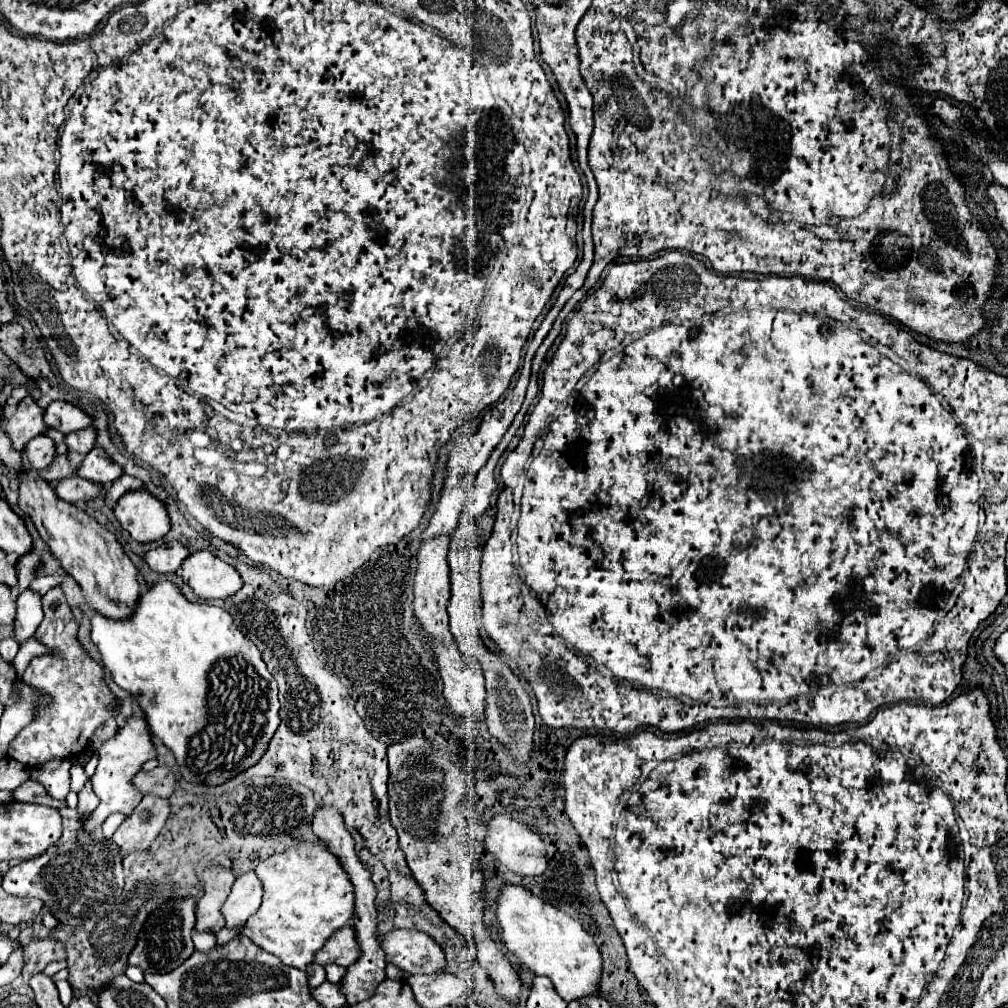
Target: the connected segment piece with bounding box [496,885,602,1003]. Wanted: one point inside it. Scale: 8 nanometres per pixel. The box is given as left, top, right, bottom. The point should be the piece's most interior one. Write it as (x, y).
(550, 943)

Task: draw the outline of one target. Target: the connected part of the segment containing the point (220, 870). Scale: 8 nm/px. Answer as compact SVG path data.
M216 865L216 867L204 869L202 873L204 895L196 907L196 929L198 931L206 931L206 929L218 931L220 927L226 925L220 913L220 907L224 905L234 879L236 879L234 873L226 867Z

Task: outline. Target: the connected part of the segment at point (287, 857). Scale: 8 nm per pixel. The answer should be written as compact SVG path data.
M298 841L296 845L288 847L284 853L264 859L256 873L264 885L264 899L260 909L248 919L244 935L252 937L256 945L264 951L276 955L284 965L306 969L314 961L316 951L330 939L334 931L338 931L348 919L354 917L354 885L348 873L342 869L340 861L330 853L324 841Z

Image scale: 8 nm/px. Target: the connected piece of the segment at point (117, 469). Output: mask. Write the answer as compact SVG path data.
M94 447L86 455L86 459L82 461L82 465L78 469L78 475L82 479L94 481L94 483L102 483L102 485L114 483L122 473L124 473L122 467L116 461L112 461L102 447Z

